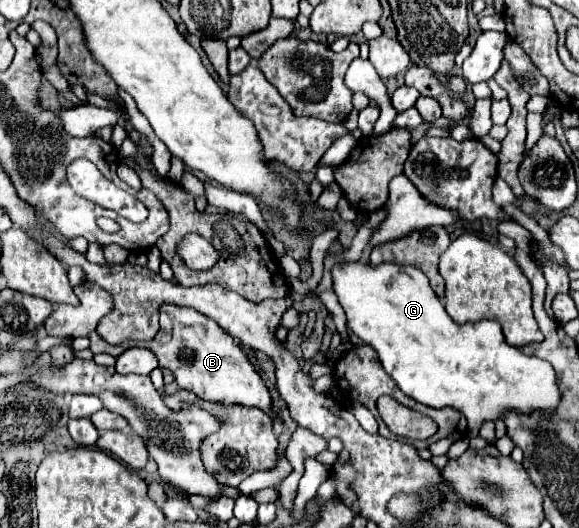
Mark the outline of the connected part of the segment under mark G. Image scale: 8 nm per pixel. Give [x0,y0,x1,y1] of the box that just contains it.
[333,262,561,437]

